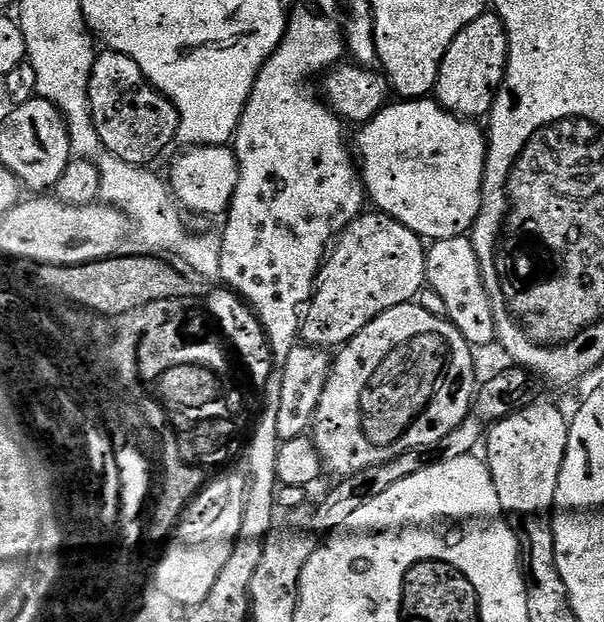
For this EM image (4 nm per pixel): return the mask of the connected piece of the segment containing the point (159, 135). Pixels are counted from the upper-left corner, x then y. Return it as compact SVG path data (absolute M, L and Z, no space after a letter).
M105 50L92 66L88 102L101 148L135 167L148 167L179 132L179 112L163 93L150 87L140 67L127 55Z

